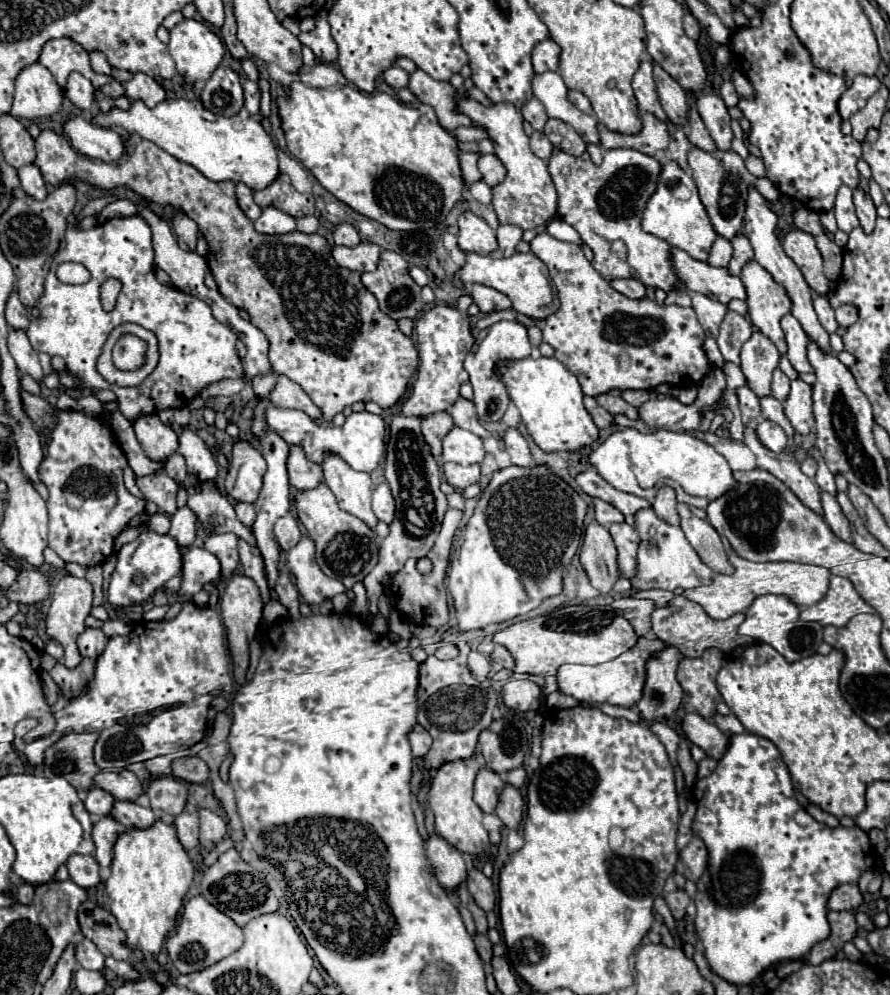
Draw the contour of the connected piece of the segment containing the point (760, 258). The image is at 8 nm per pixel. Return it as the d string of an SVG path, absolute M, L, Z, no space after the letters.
M750 190L750 194L748 194L748 208L746 208L746 216L744 216L744 230L746 230L746 236L748 236L750 242L752 242L754 260L756 260L762 268L766 268L766 270L772 274L774 282L778 282L778 284L786 290L786 294L788 294L790 300L792 300L792 314L798 318L798 322L802 324L802 328L806 330L806 334L810 336L810 340L814 340L822 352L830 352L828 332L822 328L822 324L818 322L816 312L814 312L814 308L812 308L812 290L810 290L810 286L806 284L802 272L798 270L798 266L792 262L792 258L788 258L788 256L784 254L784 250L782 250L782 246L780 246L780 240L776 238L776 232L774 232L776 222L778 222L778 218L776 218L776 214L770 210L768 202L764 200L764 196L758 194L756 190Z

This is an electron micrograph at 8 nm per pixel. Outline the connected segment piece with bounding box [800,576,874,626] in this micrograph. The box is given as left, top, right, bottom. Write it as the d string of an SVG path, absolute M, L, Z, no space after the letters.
M832 576L826 598L810 608L802 608L800 618L814 620L822 626L846 626L846 622L860 612L872 614L874 608L858 596L848 578Z

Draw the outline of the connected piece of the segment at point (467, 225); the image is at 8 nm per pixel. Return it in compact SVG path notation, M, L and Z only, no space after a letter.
M464 212L458 216L458 246L464 252L476 252L476 254L490 254L498 248L496 232L476 214Z

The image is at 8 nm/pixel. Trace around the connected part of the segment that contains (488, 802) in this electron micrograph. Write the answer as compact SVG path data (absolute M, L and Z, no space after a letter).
M482 768L476 776L476 788L474 788L474 802L484 810L484 812L494 812L498 804L498 796L506 782L502 780L500 774L492 772L490 768Z

